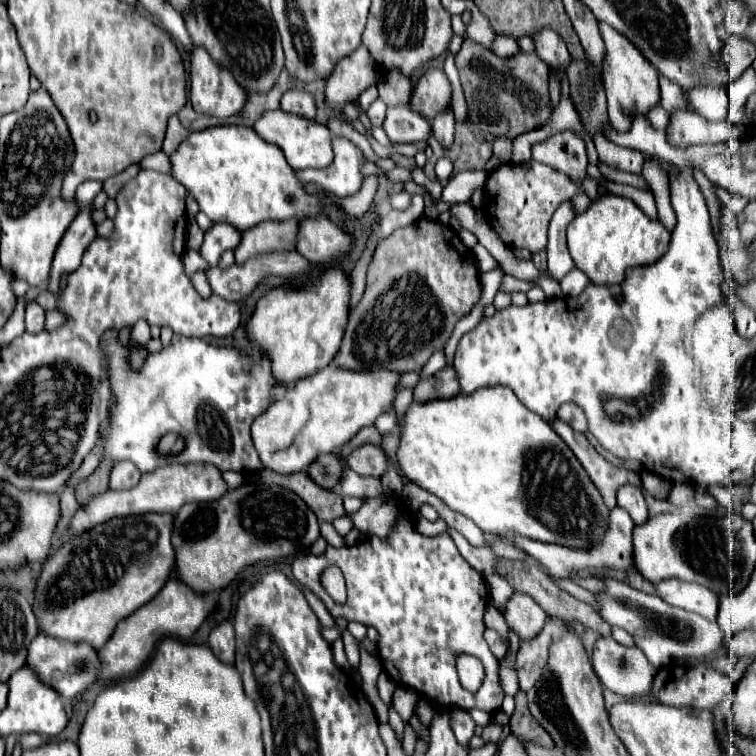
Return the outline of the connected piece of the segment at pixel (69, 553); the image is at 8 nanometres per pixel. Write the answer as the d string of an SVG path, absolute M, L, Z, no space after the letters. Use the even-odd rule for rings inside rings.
M146 513L132 517L118 517L104 525L94 527L92 531L68 541L68 545L58 547L42 565L42 573L38 577L36 593L34 593L34 615L40 623L40 629L52 637L60 637L66 641L86 641L100 649L112 637L118 621L130 617L144 603L152 601L164 583L170 579L176 567L176 555L172 547L172 529L174 515L172 513ZM90 545L96 545L102 559L92 561L88 557Z

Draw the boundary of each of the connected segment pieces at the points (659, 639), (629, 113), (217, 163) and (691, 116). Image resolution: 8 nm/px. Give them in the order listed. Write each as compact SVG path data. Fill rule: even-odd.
M604 579L606 591L596 599L600 601L600 615L612 627L622 627L634 639L634 645L644 651L648 661L658 669L664 667L672 657L694 657L702 659L712 655L724 647L724 635L718 621L708 621L698 613L688 613L684 609L676 609L666 605L656 595L648 595L632 589L626 583Z
M600 23L600 35L604 37L608 49L608 69L604 71L604 89L608 97L608 115L610 123L616 131L624 133L632 127L632 119L636 115L646 115L652 107L660 105L660 89L658 89L658 73L628 45L626 37L620 37L610 25Z
M230 125L230 127L208 127L204 131L192 131L178 145L178 149L170 155L170 175L184 185L184 189L196 199L200 211L212 223L228 223L240 231L246 231L262 221L284 221L296 217L302 221L304 217L322 213L320 197L306 195L304 187L294 179L294 171L284 161L284 155L276 145L268 145L256 137L252 127Z
M678 111L672 115L668 127L668 139L674 145L692 145L692 143L727 143L731 155L740 151L741 138L738 131L726 127L726 123L708 123L700 115L690 111Z

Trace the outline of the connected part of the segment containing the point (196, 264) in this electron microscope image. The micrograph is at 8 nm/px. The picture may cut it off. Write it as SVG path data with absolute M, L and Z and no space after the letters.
M186 247L182 261L184 263L184 271L191 277L193 273L198 270L204 270L209 268L207 262L201 257L197 251L192 251L193 249Z

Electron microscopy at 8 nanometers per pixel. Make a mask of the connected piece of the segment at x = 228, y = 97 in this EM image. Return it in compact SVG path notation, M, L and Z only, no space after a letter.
M196 47L192 51L192 65L190 65L190 103L196 113L226 119L236 115L244 107L246 91L240 85L236 85L236 79L232 77L232 73L228 73L228 69L212 61L206 49Z

